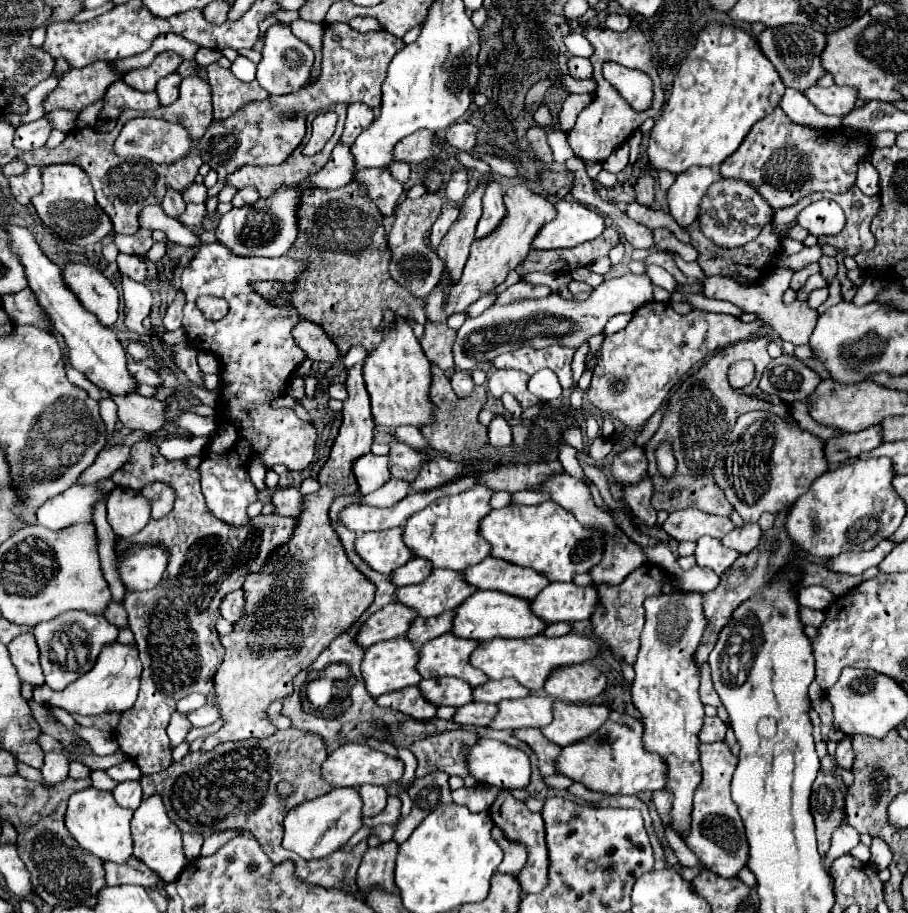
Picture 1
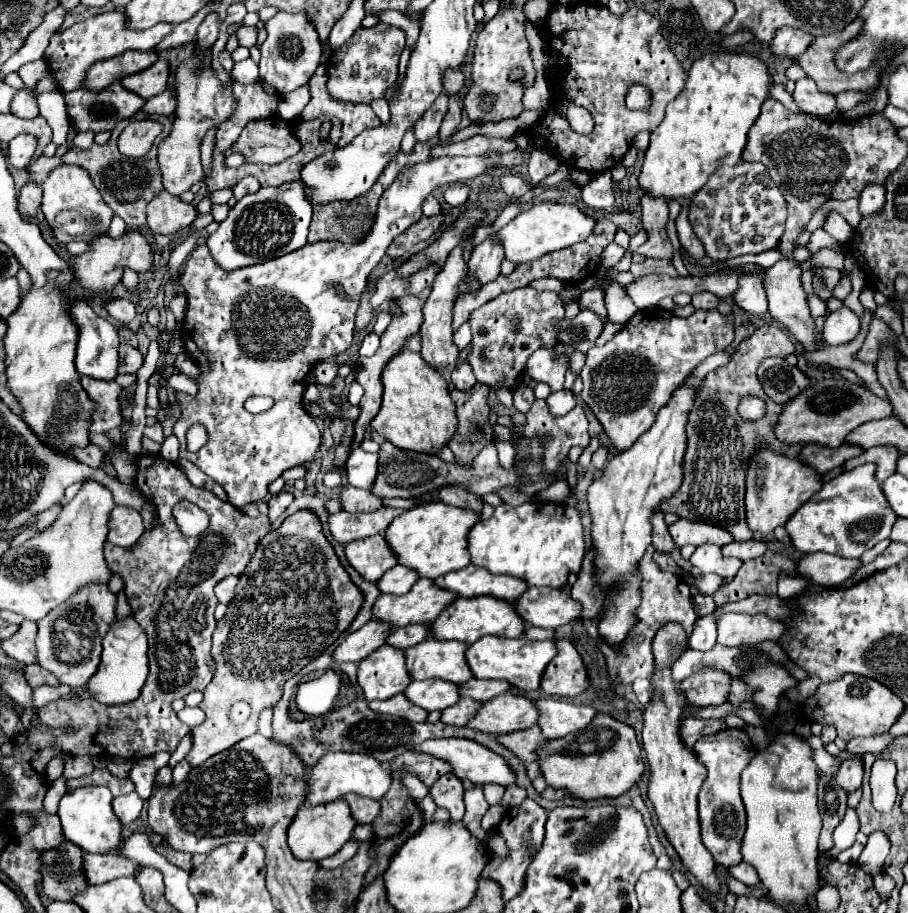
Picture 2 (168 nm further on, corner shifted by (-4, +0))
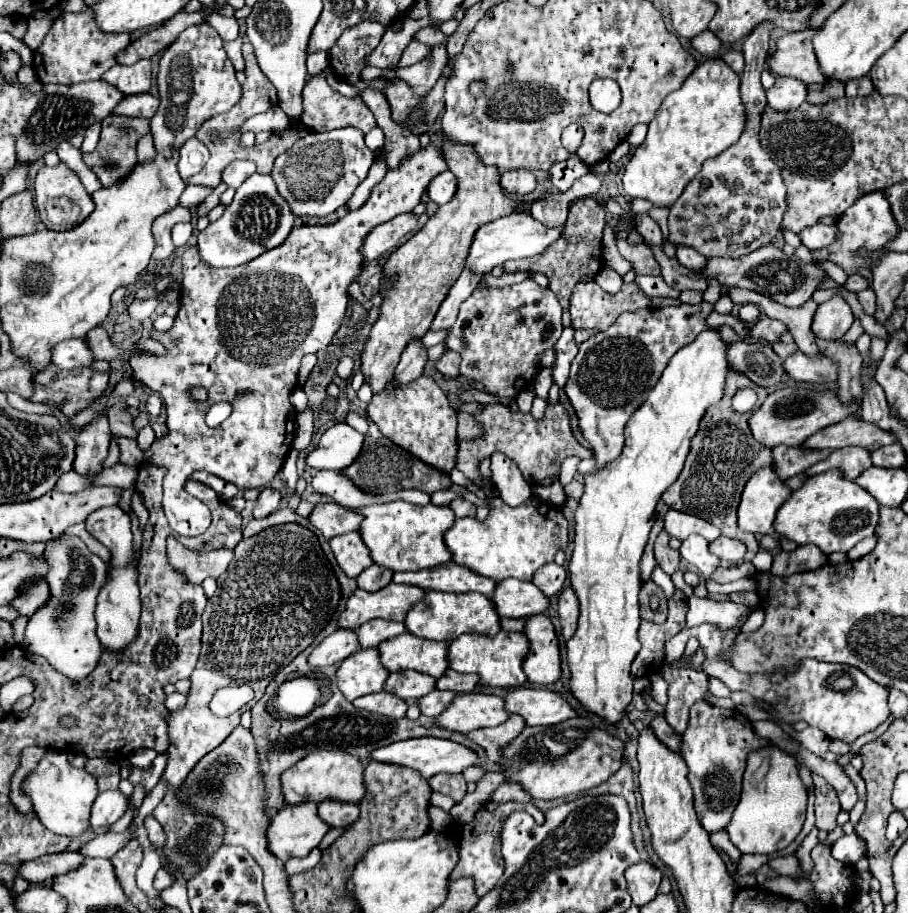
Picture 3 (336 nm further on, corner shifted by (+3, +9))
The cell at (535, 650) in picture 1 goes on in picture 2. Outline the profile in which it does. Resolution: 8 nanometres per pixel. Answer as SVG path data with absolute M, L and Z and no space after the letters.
M484 636L466 650L466 660L468 660L468 666L472 668L472 674L476 678L488 678L488 680L502 678L502 680L508 680L514 688L520 688L524 692L532 692L532 690L540 688L542 674L556 654L558 654L558 648L556 648L554 640L530 642L524 636L516 638L516 640L498 638L498 636Z

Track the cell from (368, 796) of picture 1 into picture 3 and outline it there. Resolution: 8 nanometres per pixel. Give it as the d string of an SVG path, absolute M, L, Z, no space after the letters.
M323 801L319 805L321 821L329 823L329 827L349 827L359 817L357 803L339 803L339 801Z

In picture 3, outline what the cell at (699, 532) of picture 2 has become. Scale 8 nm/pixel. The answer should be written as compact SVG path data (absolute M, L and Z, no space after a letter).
M669 509L667 515L665 515L665 531L667 531L669 537L675 537L679 541L687 539L691 533L703 535L707 541L713 541L721 535L721 531L717 527L713 527L711 523L697 519L695 515L679 513L675 509Z

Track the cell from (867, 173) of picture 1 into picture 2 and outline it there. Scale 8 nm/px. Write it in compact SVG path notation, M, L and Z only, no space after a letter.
M868 184L864 188L864 192L860 194L860 212L862 216L868 216L872 212L880 212L886 198L884 198L886 190L884 190L884 184Z

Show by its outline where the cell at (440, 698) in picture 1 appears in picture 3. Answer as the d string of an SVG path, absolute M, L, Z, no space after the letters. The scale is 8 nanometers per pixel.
M397 671L387 677L383 691L407 699L419 699L435 689L435 679L417 671Z

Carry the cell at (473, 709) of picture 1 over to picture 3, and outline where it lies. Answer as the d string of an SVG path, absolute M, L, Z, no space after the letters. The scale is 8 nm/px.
M435 689L429 695L417 699L415 703L419 705L419 709L421 709L421 713L425 717L437 717L441 711L445 711L445 707L453 701L453 697L455 697L453 691L439 691L439 689Z

